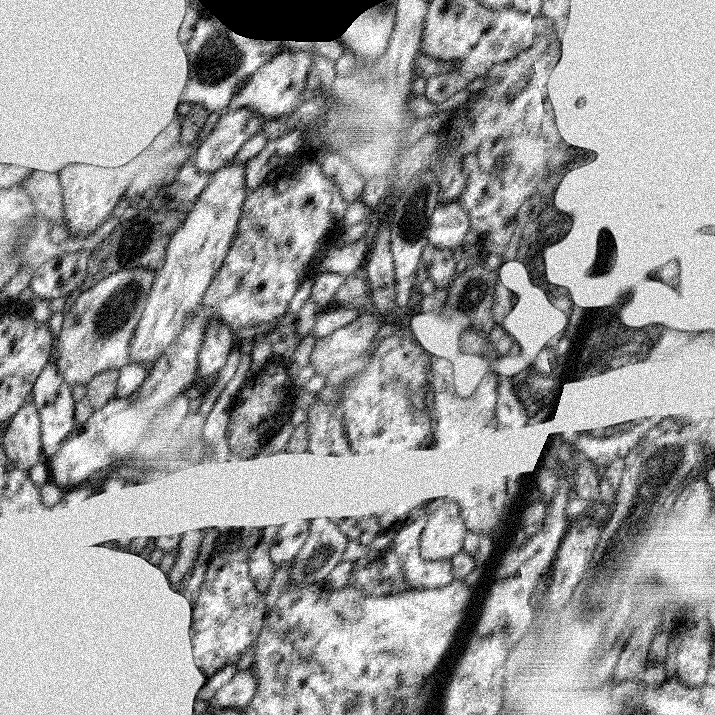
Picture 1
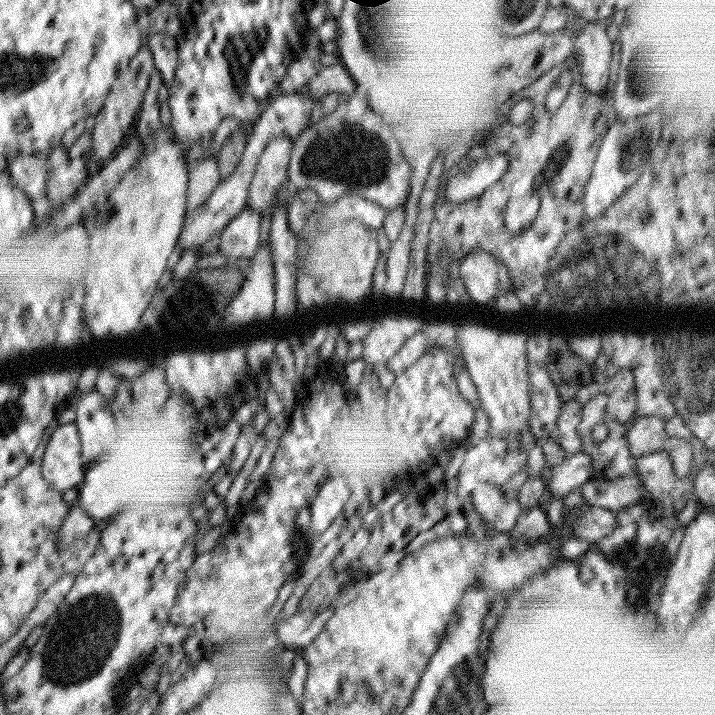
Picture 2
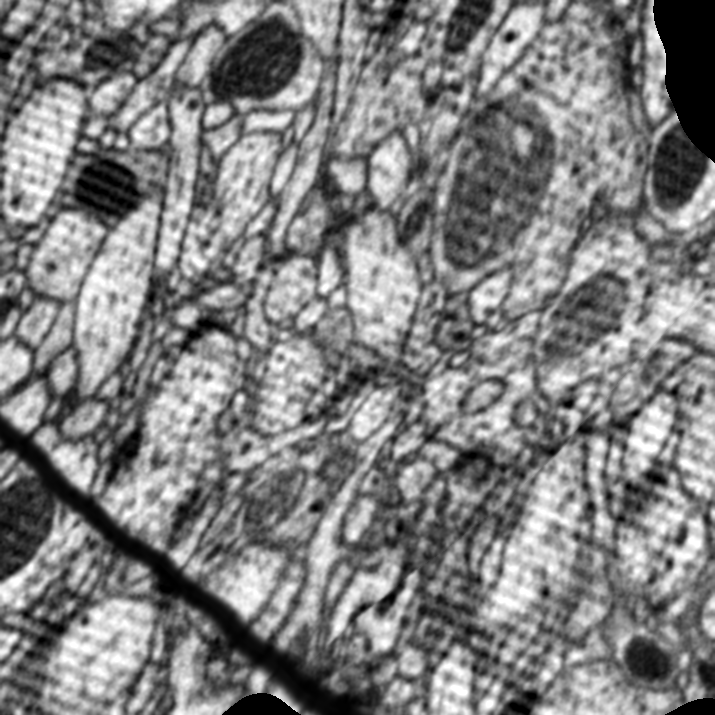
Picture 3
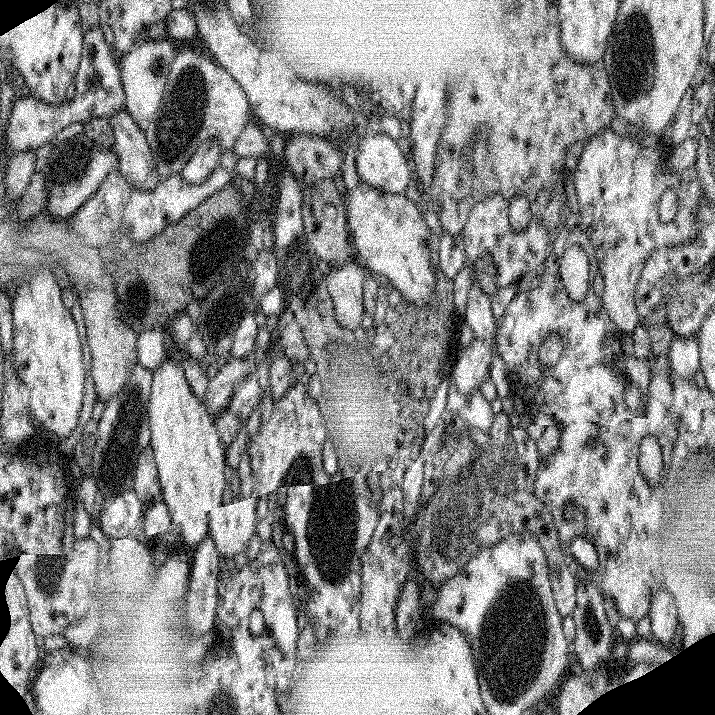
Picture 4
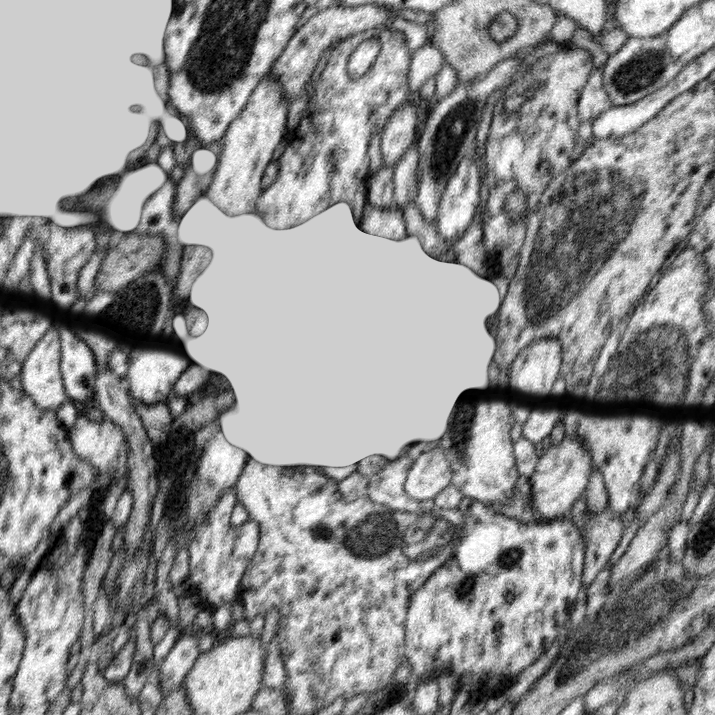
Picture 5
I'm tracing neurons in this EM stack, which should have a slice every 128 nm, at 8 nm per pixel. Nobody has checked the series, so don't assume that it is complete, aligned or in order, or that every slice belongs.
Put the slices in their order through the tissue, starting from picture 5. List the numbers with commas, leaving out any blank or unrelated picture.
5, 1, 2, 3, 4

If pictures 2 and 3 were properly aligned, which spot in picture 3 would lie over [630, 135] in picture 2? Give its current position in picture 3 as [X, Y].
[530, 10]

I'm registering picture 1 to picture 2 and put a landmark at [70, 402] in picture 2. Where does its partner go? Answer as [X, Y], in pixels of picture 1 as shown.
[35, 391]

